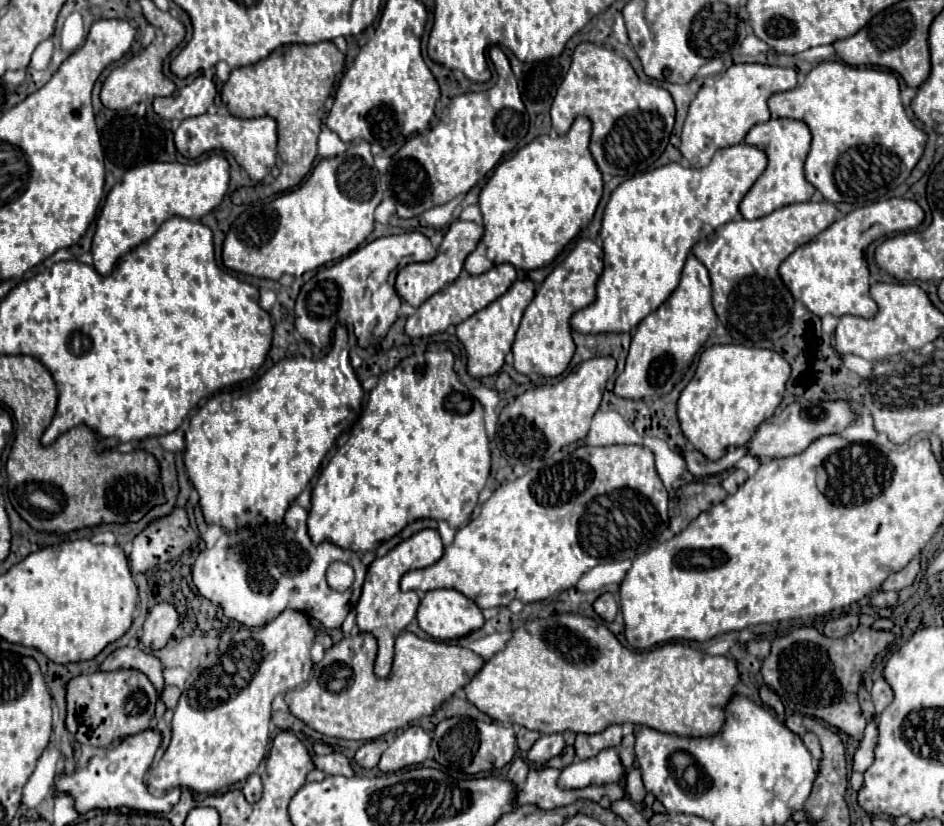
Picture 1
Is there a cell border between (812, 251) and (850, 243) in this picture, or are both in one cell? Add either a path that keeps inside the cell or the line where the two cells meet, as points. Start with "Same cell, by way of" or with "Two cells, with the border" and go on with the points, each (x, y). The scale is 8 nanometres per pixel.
Same cell, by way of (849, 245)

